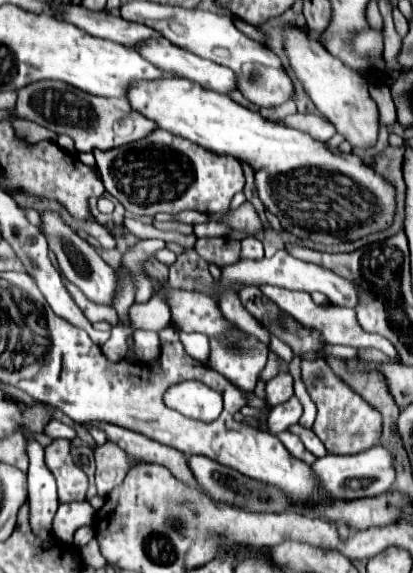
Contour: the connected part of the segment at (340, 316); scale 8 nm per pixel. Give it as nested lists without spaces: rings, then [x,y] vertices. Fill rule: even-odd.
[[[263,285],[261,291],[271,299],[275,301],[283,311],[287,311],[289,315],[293,315],[295,319],[299,319],[301,323],[309,325],[309,327],[315,327],[323,341],[325,343],[331,343],[331,345],[349,345],[349,347],[375,347],[383,353],[387,353],[389,357],[397,357],[397,351],[395,347],[383,337],[383,335],[377,335],[377,333],[367,333],[359,321],[357,321],[357,315],[355,311],[351,309],[343,309],[343,307],[337,307],[337,305],[329,305],[329,307],[321,307],[321,305],[315,305],[313,299],[309,297],[309,293],[303,293],[303,291],[289,291],[289,289],[279,289],[279,287],[273,287],[273,285]]]

